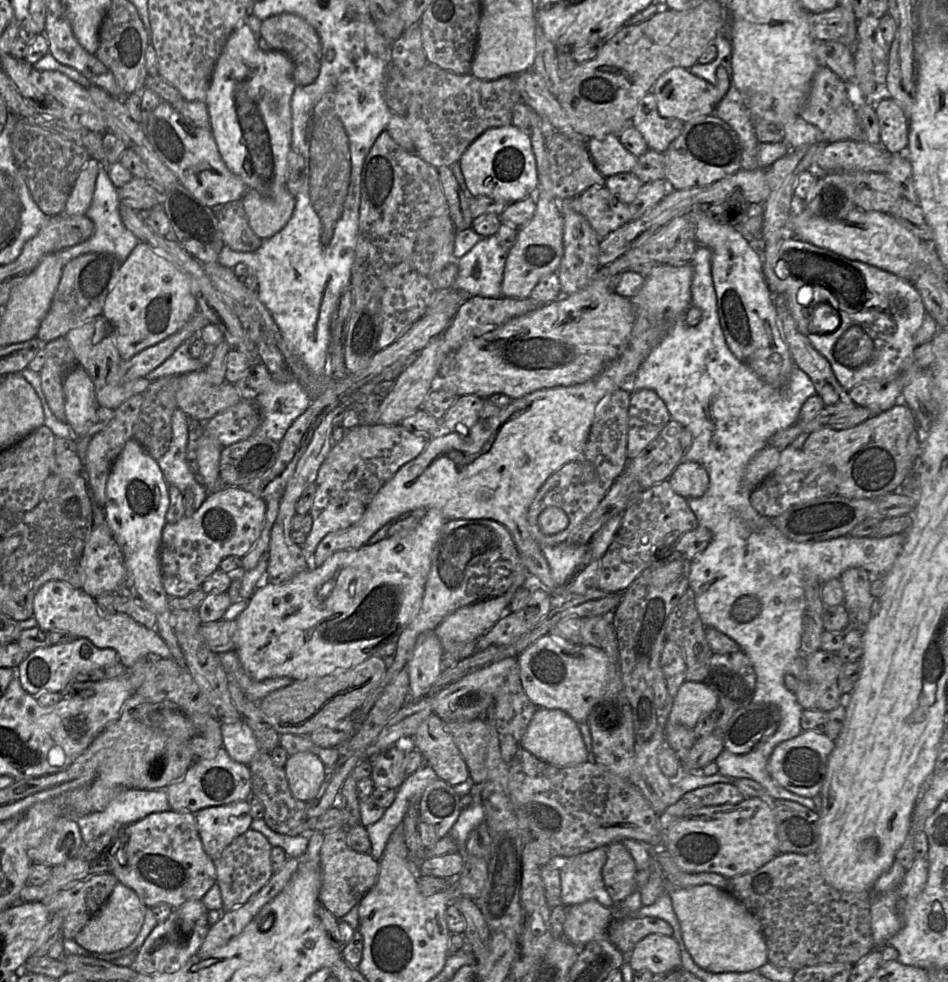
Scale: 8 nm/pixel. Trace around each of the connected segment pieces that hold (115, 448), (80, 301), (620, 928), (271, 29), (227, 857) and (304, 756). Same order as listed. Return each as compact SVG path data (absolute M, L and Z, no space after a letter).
M135 394L128 398L117 409L115 409L114 416L109 424L103 430L93 435L89 442L86 469L96 502L102 508L104 507L107 499L106 485L112 465L117 456L123 450L126 442L134 438L133 426L140 413L142 403L143 394Z
M103 252L83 254L69 261L63 267L60 283L37 337L43 342L54 341L102 314L106 297L115 284L123 263L114 255Z
M615 915L606 937L621 953L628 955L635 945L649 934L672 937L673 928L665 920L655 917Z
M286 12L273 15L262 22L260 37L269 49L281 51L292 59L292 78L297 86L309 85L315 81L320 71L322 48L318 33L306 20Z
M249 829L235 838L220 858L214 861L217 873L216 884L219 885L223 902L222 912L228 912L245 904L268 883L273 874L270 861L271 849L272 846L261 833Z
M310 752L289 755L284 770L292 796L303 802L318 794L326 776L323 762Z

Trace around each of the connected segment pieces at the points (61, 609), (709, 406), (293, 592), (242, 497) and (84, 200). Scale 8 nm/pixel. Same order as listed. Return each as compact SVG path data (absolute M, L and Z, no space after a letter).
M51 580L39 589L34 598L33 617L37 620L38 627L45 632L68 631L77 638L87 638L98 648L116 650L119 662L126 668L149 657L168 658L171 656L166 643L155 630L140 625L125 613L101 615L95 598L64 581Z
M698 246L695 253L692 256L690 263L693 269L693 276L691 282L692 305L698 307L701 310L700 321L696 325L689 325L686 323L684 319L680 319L671 328L669 328L669 330L663 335L658 344L654 347L654 349L648 354L648 356L642 362L642 366L639 368L635 376L631 379L631 381L625 388L627 388L628 391L630 391L631 393L641 389L653 390L664 401L670 413L671 419L674 419L677 422L679 422L684 428L688 429L693 436L692 444L688 449L686 449L683 455L683 460L697 462L707 470L709 474L709 487L703 496L687 500L689 503L689 507L697 517L699 525L706 527L712 533L712 539L707 548L699 552L695 556L695 558L691 561L689 582L690 582L690 587L695 592L696 606L700 618L706 627L713 627L721 631L722 633L726 634L729 638L737 642L741 647L741 650L743 650L745 654L750 658L756 673L756 688L754 691L752 702L757 704L762 704L762 703L775 704L779 707L781 713L781 721L777 731L772 736L765 739L751 752L742 755L737 755L728 750L723 750L714 761L718 766L718 773L735 779L748 778L755 780L764 788L765 798L769 800L790 800L793 802L797 802L809 808L810 810L816 811L816 806L814 804L813 799L799 796L781 787L773 780L768 771L768 761L774 749L780 743L797 737L803 731L801 727L801 717L804 709L799 704L795 693L790 691L785 686L784 675L788 665L800 654L800 646L801 646L802 631L803 631L803 617L807 607L805 598L806 575L816 575L819 582L821 584L824 584L831 579L840 578L842 573L848 568L860 567L866 570L871 575L872 578L883 577L888 573L896 557L901 551L906 539L906 533L901 532L885 537L853 537L850 535L843 535L840 537L835 537L823 541L797 542L789 539L783 533L781 533L781 531L772 523L771 519L769 519L766 516L760 517L758 515L758 512L753 508L750 502L751 492L744 487L743 476L746 466L760 450L769 445L769 441L771 440L771 437L774 434L798 422L798 417L802 405L810 396L813 396L816 393L815 387L810 378L808 377L808 375L799 368L795 367L792 369L789 379L784 385L774 386L768 384L764 380L762 380L748 365L739 360L729 349L720 326L720 320L717 311L717 298L711 274L710 250L707 247Z
M429 508L413 529L402 532L397 536L386 537L374 544L365 544L359 548L337 551L329 556L321 566L302 571L283 583L268 583L265 573L258 581L258 587L248 600L246 609L235 619L237 623L237 632L234 636L236 644L235 652L246 673L258 681L276 677L289 677L293 680L322 677L338 671L354 668L375 654L377 650L386 643L395 641L400 632L416 615L422 604L425 585L432 564L432 552L446 521L440 510Z
M226 487L209 494L203 504L191 515L176 523L166 523L162 531L160 564L162 584L169 597L184 597L200 588L213 572L219 569L221 561L228 556L245 556L261 535L266 516L265 501L242 489Z
M90 159L80 171L80 174L67 199L63 214L67 216L85 215L91 205L95 183L101 163Z

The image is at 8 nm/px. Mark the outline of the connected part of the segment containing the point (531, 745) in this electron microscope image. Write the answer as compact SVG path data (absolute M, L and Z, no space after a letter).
M537 708L521 746L540 760L557 766L573 766L590 761L588 751L580 732L579 724L566 712L559 709Z

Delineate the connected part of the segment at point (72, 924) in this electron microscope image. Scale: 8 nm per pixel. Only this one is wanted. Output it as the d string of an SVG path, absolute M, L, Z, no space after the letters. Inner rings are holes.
M112 873L95 874L69 889L61 890L46 897L41 902L49 909L51 916L57 913L63 917L62 939L75 939L79 931L107 901L118 883L117 878Z

